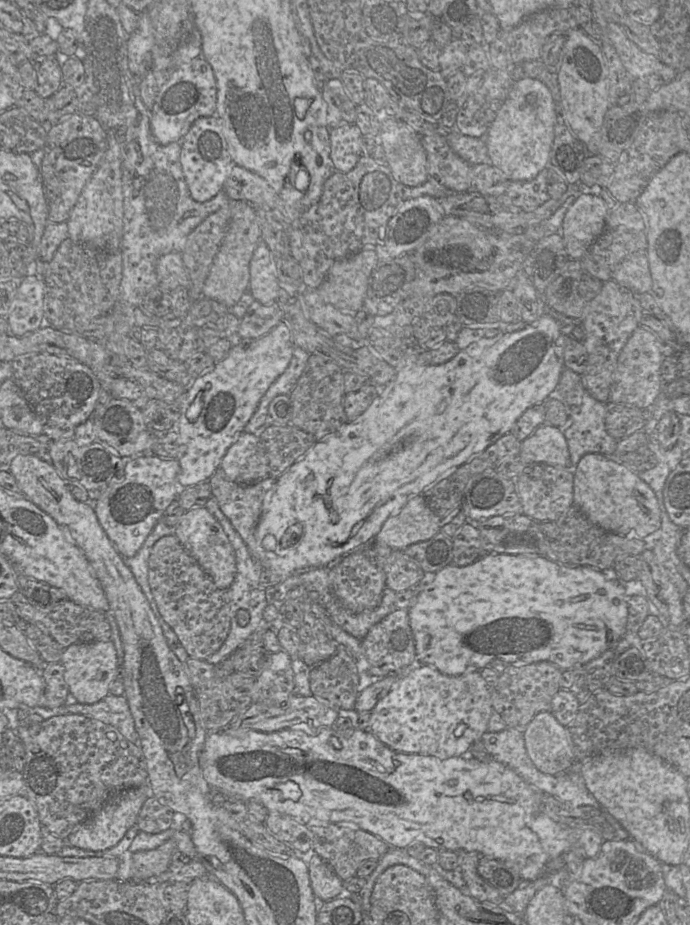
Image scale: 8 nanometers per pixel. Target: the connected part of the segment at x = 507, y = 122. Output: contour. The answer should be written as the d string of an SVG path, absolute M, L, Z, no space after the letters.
M515 76L507 98L485 136L488 161L510 181L529 181L547 167L554 139L556 111L550 90L542 82Z

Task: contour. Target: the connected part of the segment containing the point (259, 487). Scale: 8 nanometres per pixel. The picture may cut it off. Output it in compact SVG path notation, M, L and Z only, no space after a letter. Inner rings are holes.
M220 469L208 480L212 496L245 542L252 557L262 504L275 481L276 479L268 477L253 484L239 484L227 479Z

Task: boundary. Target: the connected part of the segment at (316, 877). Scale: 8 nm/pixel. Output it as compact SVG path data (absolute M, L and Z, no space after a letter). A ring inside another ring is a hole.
M317 854L301 856L308 864L312 890L318 902L326 902L344 895L344 881Z

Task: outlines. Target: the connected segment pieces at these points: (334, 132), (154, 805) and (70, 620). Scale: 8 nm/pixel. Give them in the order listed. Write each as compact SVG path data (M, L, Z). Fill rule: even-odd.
M355 124L330 130L330 157L336 172L348 173L362 156L363 135Z
M149 796L143 803L135 825L142 832L157 834L170 829L173 823L174 811Z
M17 592L11 601L21 619L45 630L64 649L72 644L111 640L111 627L105 612L81 606L69 599L55 605L53 609L37 609L20 592Z

